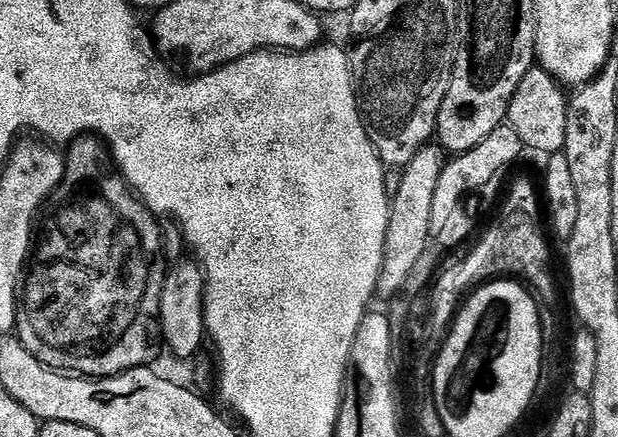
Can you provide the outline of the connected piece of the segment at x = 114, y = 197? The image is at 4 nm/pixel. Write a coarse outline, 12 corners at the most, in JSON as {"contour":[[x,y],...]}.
{"contour":[[70,141],[17,338],[88,378],[161,348],[156,217]]}

